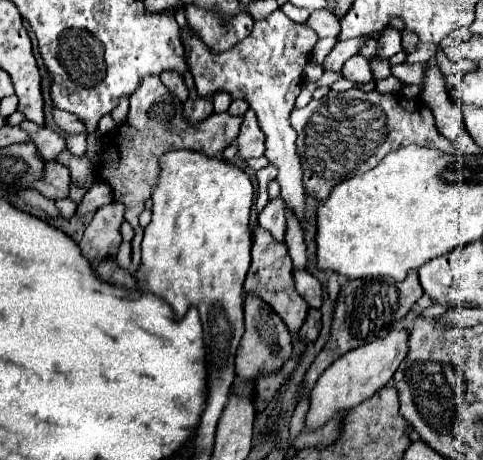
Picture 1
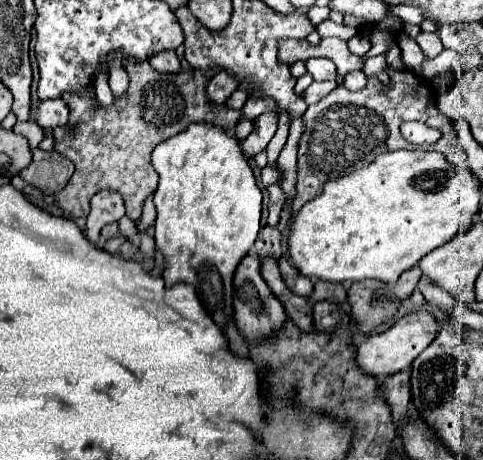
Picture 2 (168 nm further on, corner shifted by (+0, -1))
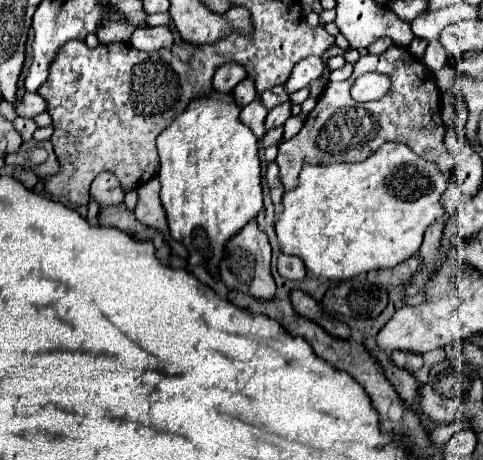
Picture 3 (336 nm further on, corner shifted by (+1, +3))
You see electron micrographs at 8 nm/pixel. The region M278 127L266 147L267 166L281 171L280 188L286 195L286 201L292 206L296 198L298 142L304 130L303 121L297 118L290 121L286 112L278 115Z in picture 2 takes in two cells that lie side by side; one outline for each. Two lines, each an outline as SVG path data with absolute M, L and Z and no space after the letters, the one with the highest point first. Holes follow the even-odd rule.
M286 112L278 115L278 127L273 136L273 139L269 141L269 145L266 147L267 166L271 168L277 168L277 160L279 159L279 153L283 150L290 130L290 118Z
M297 118L290 123L286 144L279 153L279 159L277 160L277 168L281 171L281 182L279 182L279 186L283 189L289 206L292 206L292 203L296 198L298 142L302 136L303 130L304 124L300 118Z

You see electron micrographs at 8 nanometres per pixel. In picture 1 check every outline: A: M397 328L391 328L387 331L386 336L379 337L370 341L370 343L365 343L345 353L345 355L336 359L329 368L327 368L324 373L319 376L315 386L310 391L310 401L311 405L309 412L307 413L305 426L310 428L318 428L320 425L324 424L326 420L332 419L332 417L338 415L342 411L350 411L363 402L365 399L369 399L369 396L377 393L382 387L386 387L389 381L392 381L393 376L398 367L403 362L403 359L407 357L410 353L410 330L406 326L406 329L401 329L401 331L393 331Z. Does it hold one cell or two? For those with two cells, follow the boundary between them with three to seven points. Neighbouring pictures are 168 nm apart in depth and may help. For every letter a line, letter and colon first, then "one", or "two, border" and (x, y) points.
A: one

